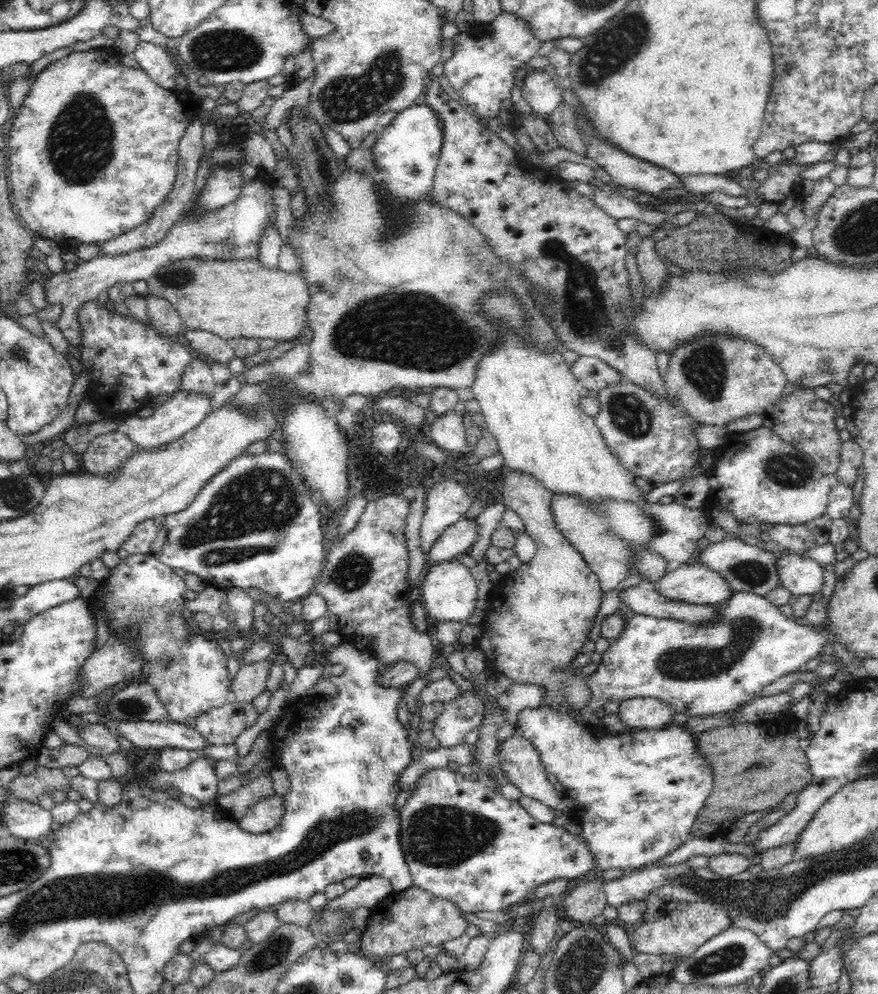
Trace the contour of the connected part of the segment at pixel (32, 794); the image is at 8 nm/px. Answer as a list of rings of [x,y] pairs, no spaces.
[[[36,766],[31,774],[18,773],[6,786],[9,796],[16,801],[38,804],[40,795],[54,790],[71,790],[71,782],[62,769]]]

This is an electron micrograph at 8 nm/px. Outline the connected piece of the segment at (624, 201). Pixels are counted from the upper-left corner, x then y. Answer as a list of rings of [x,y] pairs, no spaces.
[[[602,167],[596,169],[595,174],[598,185],[601,184],[601,187],[595,189],[591,200],[596,203],[596,207],[604,210],[610,217],[616,220],[633,218],[655,226],[662,224],[669,217],[656,208],[649,210],[646,206],[637,204],[634,200],[618,194],[616,189],[609,186],[611,177]]]

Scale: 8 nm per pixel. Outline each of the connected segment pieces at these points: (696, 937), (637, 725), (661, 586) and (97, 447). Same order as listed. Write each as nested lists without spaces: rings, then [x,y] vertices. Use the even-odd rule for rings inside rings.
[[[678,902],[665,904],[654,920],[638,924],[632,932],[631,948],[634,953],[642,954],[676,954],[682,958],[690,956],[714,935],[723,931],[732,917],[719,904],[710,902]]]
[[[632,698],[620,703],[617,714],[627,728],[658,730],[665,728],[676,712],[654,698]]]
[[[697,561],[681,563],[674,571],[666,571],[651,588],[672,600],[712,606],[726,604],[736,594],[721,574]]]
[[[117,430],[100,434],[79,456],[79,471],[94,476],[116,472],[122,466],[122,462],[132,456],[134,448],[136,445],[129,437]]]

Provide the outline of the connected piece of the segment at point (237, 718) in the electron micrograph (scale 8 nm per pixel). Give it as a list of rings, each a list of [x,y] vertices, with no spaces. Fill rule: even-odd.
[[[234,699],[195,718],[195,729],[210,746],[232,744],[246,730],[244,703]]]

